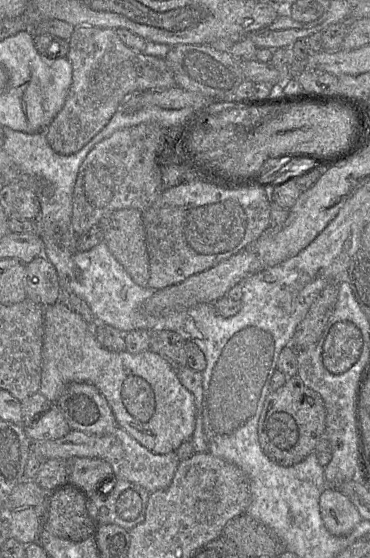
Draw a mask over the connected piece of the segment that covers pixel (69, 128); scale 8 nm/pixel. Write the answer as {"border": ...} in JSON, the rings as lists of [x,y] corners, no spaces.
{"border":[[[75,27],[66,57],[73,68],[72,84],[62,109],[45,131],[49,145],[58,154],[71,155],[81,150],[105,127],[130,95],[176,86],[165,59],[128,47],[115,29]]]}

